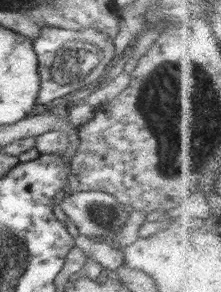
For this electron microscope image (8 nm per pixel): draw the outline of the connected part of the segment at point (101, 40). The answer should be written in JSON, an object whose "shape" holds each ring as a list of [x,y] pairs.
{"shape":[[[43,27],[38,39],[33,41],[33,49],[38,60],[38,72],[40,75],[40,89],[37,95],[37,103],[45,106],[58,99],[72,95],[75,91],[88,89],[103,75],[116,58],[115,45],[104,31],[74,31],[64,27]]]}

